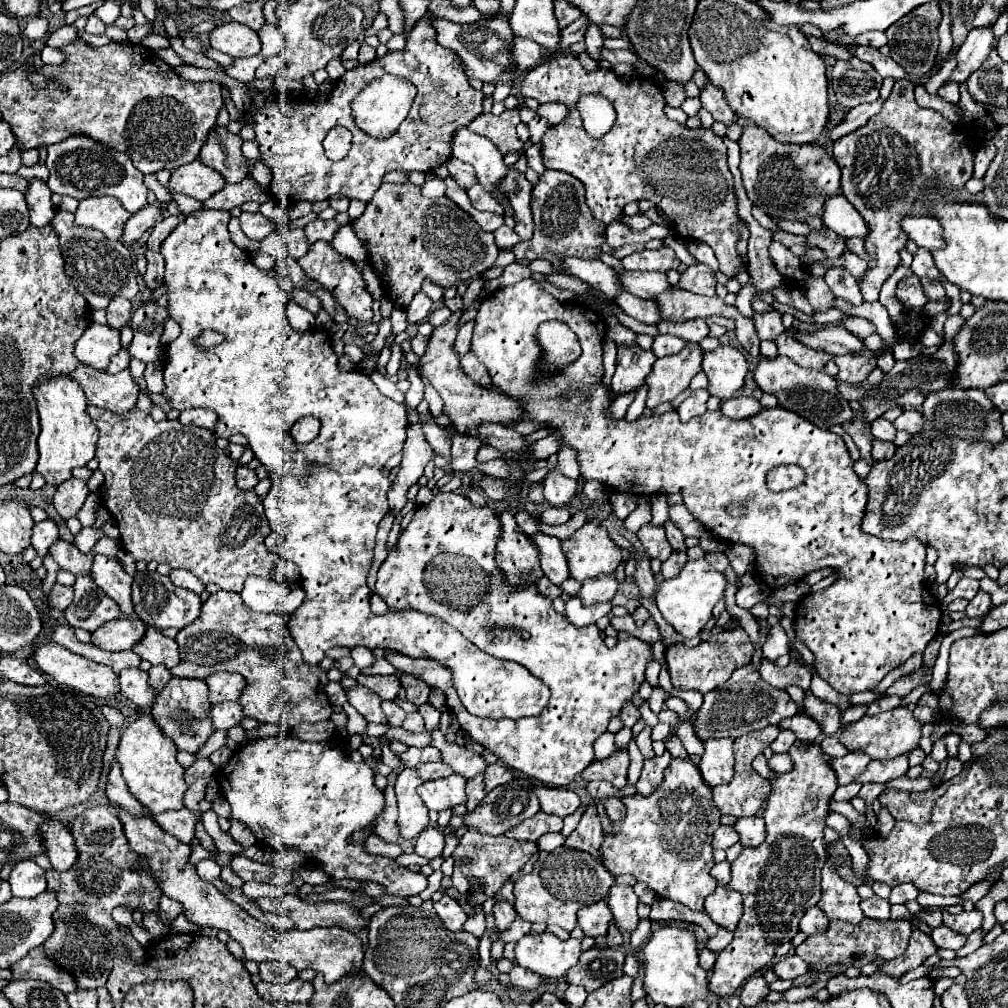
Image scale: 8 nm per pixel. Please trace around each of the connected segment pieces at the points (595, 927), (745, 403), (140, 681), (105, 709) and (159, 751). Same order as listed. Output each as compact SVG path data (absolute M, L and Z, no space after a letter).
M604 901L586 905L578 913L578 925L588 937L604 937L608 933L610 921L612 921L612 911Z
M734 397L722 403L722 413L728 415L730 419L744 419L744 417L752 417L762 409L758 399L752 397Z
M124 669L120 673L120 687L124 697L142 709L154 703L154 687L148 683L148 673L142 669Z
M102 705L100 709L102 709L102 715L106 717L106 721L108 721L108 723L116 723L116 727L122 727L122 723L124 723L124 717L122 717L122 713L120 713L116 707Z
M150 715L138 717L122 735L116 759L122 767L122 777L126 779L132 795L148 807L150 815L158 815L162 811L180 809L184 807L184 793L188 791L188 785L184 781L184 767L176 759L176 745L160 731L158 725L154 725Z

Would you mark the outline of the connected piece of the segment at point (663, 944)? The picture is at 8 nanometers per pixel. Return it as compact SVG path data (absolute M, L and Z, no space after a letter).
M662 927L652 933L648 943L644 945L644 991L654 1003L662 1003L666 1007L684 1007L696 999L708 997L708 975L698 963L696 935L688 929Z

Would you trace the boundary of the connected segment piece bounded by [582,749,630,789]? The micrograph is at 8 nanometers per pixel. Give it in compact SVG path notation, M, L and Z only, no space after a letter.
M616 749L610 757L602 761L592 761L582 777L586 781L610 781L616 789L622 789L626 785L626 771L628 771L628 749Z

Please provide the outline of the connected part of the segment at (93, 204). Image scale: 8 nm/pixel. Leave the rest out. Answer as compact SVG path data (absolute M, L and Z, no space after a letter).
M88 197L76 209L76 225L102 231L108 239L120 241L130 213L114 197Z

